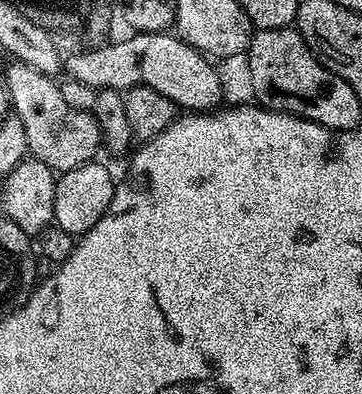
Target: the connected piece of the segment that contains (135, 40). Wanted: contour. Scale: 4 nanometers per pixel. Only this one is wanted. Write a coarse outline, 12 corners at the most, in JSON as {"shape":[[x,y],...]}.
{"shape":[[170,32],[63,59],[97,90],[144,85],[186,112],[221,103],[207,55]]}

